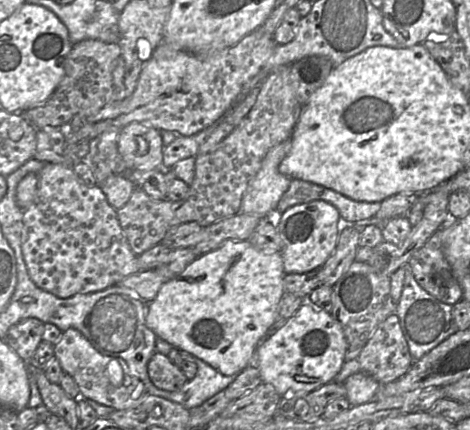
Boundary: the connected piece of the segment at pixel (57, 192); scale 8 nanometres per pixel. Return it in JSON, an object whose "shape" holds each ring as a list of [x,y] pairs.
{"shape":[[[47,162],[39,172],[32,205],[24,212],[22,225],[22,255],[34,284],[59,298],[91,293],[118,285],[126,277],[140,272],[137,257],[121,229],[117,211],[108,203],[99,186],[83,184],[72,168]]]}

